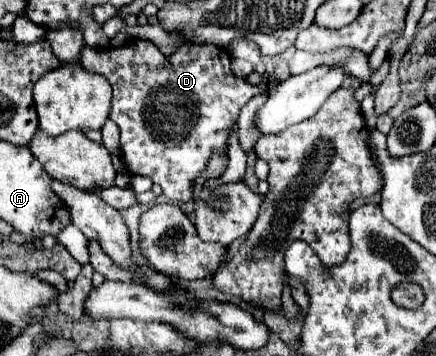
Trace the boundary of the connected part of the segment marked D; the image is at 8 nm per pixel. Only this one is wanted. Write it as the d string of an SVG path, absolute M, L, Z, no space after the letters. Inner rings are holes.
M130 40L130 44L106 50L84 44L80 64L84 64L84 68L90 72L102 74L112 86L110 118L120 128L120 150L126 168L132 174L148 176L152 182L160 184L170 202L192 200L192 184L206 168L210 156L228 148L228 126L238 120L240 108L252 96L262 94L262 86L252 86L230 70L228 52L212 44L198 44L196 48L182 46L174 56L170 56L170 60L164 58L158 46L154 46L150 40Z

